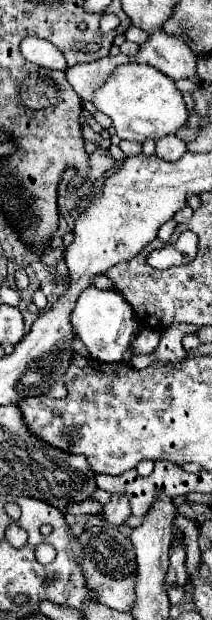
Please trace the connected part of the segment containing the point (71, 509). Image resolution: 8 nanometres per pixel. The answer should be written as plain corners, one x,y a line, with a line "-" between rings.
85,500
85,502
81,502
81,504
71,504
71,506
67,506
67,512
69,514
97,514
97,512
101,512
103,510
103,506
105,504
101,504
101,502
97,502
97,500

